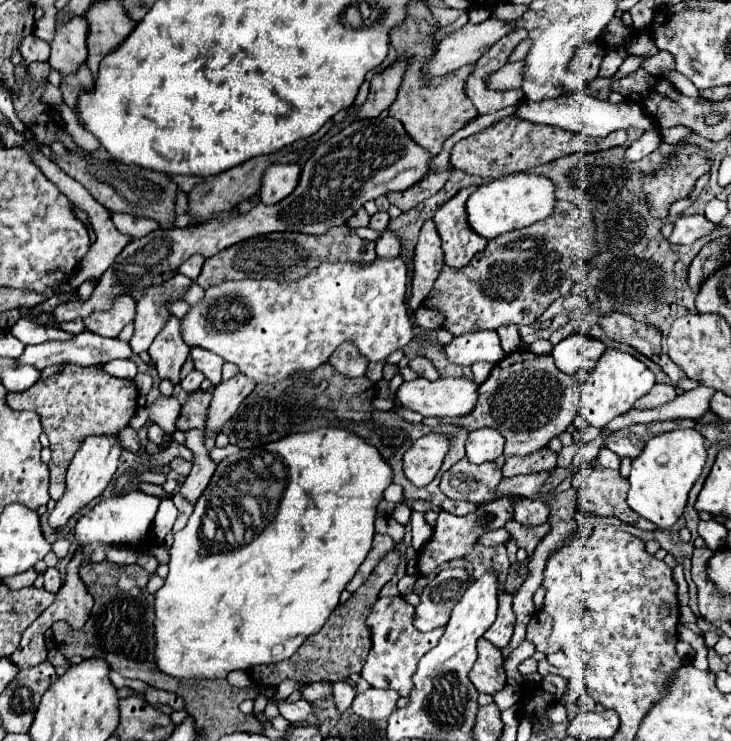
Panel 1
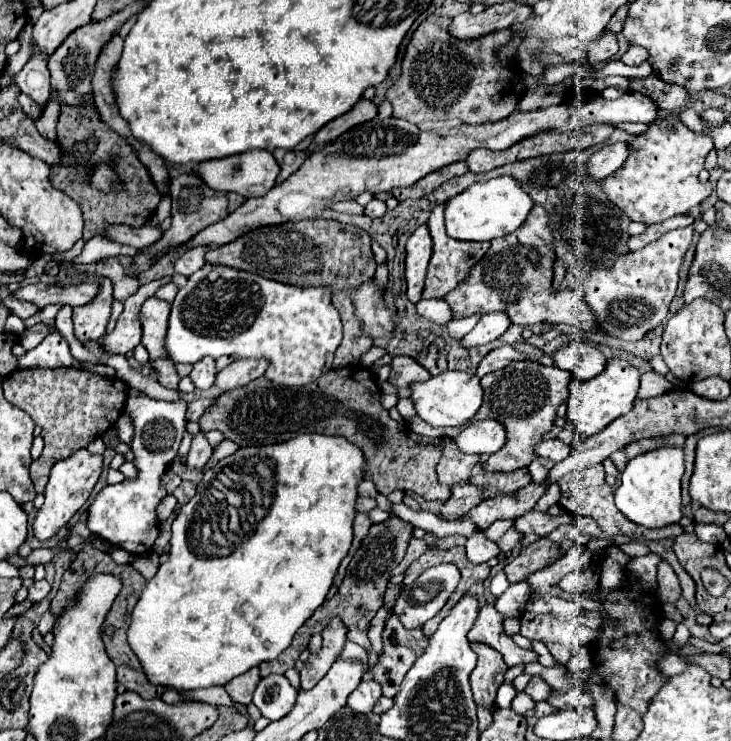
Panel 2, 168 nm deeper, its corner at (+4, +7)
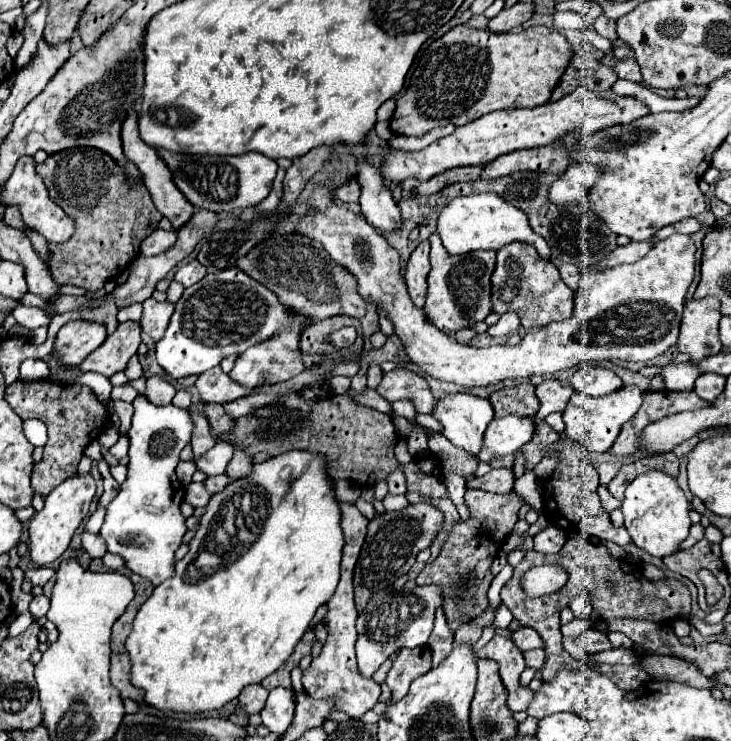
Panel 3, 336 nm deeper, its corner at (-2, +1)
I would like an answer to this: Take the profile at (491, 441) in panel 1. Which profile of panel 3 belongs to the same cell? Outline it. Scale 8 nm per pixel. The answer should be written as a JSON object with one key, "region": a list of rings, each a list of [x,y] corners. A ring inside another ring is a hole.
{"region":[[[515,414],[493,418],[485,432],[483,450],[479,460],[491,460],[499,456],[509,456],[517,452],[523,444],[527,444],[535,434],[535,424],[531,418],[519,418]]]}

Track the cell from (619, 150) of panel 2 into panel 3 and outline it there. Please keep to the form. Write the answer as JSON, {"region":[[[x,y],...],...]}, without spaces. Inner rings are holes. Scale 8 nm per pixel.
{"region":[[[569,164],[567,170],[551,184],[547,192],[547,200],[555,206],[567,206],[581,202],[589,186],[593,186],[599,178],[599,166],[593,164]]]}

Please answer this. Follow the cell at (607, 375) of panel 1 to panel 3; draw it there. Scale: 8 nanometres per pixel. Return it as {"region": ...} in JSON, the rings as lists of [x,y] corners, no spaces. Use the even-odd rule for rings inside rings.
{"region":[[[623,386],[621,390],[601,398],[591,398],[575,392],[563,412],[565,434],[571,440],[579,442],[587,452],[607,452],[613,446],[621,426],[627,420],[631,420],[635,412],[641,408],[641,402],[643,402],[643,392],[637,386]]]}

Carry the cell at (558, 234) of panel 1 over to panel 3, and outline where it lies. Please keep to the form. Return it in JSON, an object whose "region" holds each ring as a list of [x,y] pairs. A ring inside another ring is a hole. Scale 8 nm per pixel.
{"region":[[[513,242],[497,250],[497,266],[491,284],[493,284],[491,292],[493,310],[497,314],[515,310],[521,316],[521,326],[525,328],[541,328],[551,322],[567,320],[573,314],[575,294],[563,284],[559,270],[549,260],[541,258],[531,244]]]}

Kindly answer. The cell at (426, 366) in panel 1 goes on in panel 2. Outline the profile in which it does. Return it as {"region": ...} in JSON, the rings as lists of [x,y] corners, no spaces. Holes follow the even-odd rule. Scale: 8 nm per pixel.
{"region":[[[395,356],[391,362],[391,368],[393,368],[393,372],[389,376],[389,382],[399,388],[401,398],[409,396],[409,394],[405,394],[409,382],[421,382],[421,380],[431,378],[431,374],[421,364],[417,364],[417,360],[413,360],[411,356]]]}

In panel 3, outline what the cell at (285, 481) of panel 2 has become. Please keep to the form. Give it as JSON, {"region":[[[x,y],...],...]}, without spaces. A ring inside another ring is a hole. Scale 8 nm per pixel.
{"region":[[[291,450],[281,456],[275,456],[263,464],[255,464],[255,470],[251,476],[231,482],[221,494],[213,494],[211,502],[205,508],[205,514],[201,516],[199,528],[195,532],[195,538],[189,544],[189,552],[185,558],[181,558],[175,566],[175,576],[161,582],[149,600],[139,608],[133,630],[125,642],[129,660],[131,660],[131,684],[139,690],[143,690],[143,702],[147,706],[153,706],[161,712],[177,712],[177,714],[203,714],[211,710],[223,708],[227,702],[237,698],[241,690],[249,684],[259,684],[263,678],[279,670],[279,666],[291,656],[295,644],[305,634],[307,626],[311,624],[317,608],[327,602],[327,598],[333,596],[337,582],[339,582],[339,562],[343,554],[343,532],[339,526],[339,506],[337,498],[333,494],[333,484],[327,476],[327,464],[323,462],[323,456]],[[221,510],[227,510],[225,516]]]}

